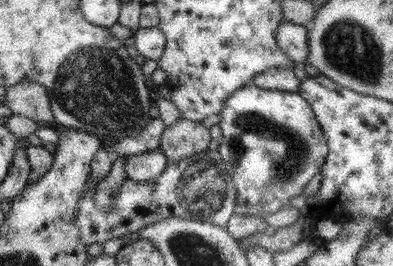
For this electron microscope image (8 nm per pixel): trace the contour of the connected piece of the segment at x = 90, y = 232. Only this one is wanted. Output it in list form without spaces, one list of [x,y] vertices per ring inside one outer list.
[[[209,148],[176,163],[168,163],[156,179],[138,181],[127,178],[116,189],[108,211],[98,208],[94,202],[98,184],[98,180],[94,180],[94,187],[82,193],[78,200],[78,214],[74,218],[76,227],[80,229],[80,239],[86,246],[138,232],[142,227],[170,216],[186,215],[190,220],[226,228],[230,217],[236,215],[237,193],[229,179],[228,165],[217,150]]]

